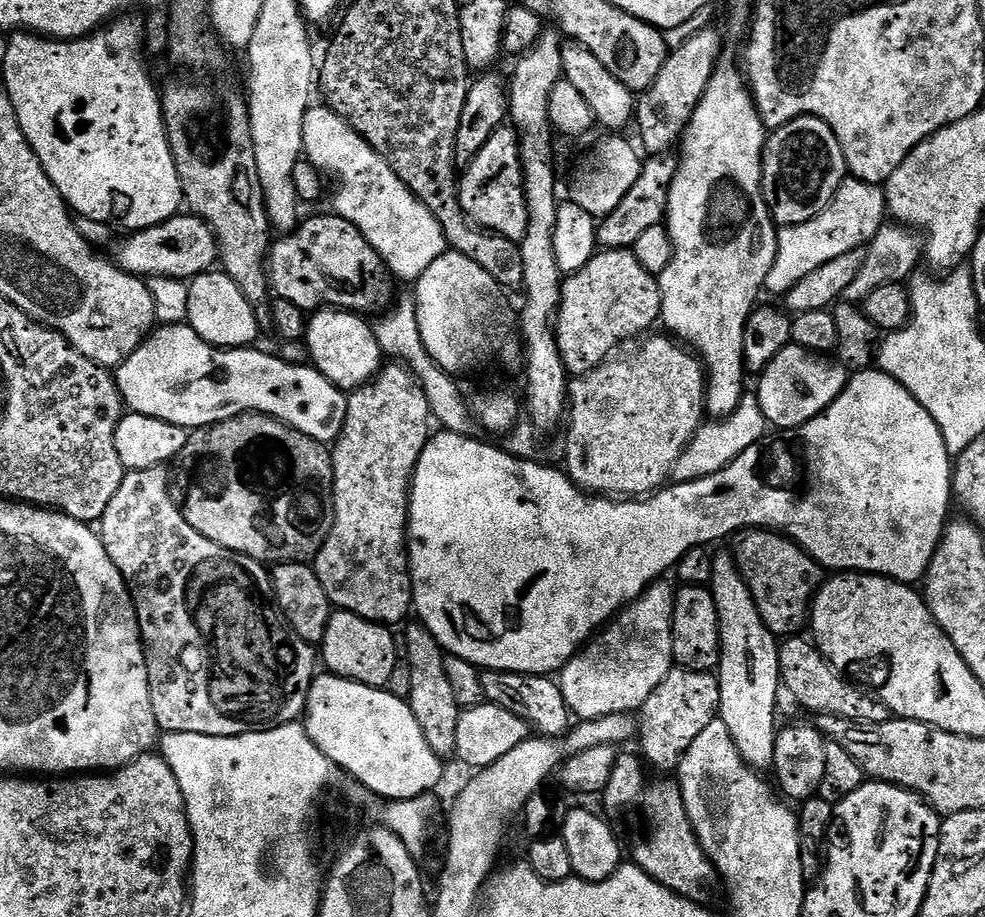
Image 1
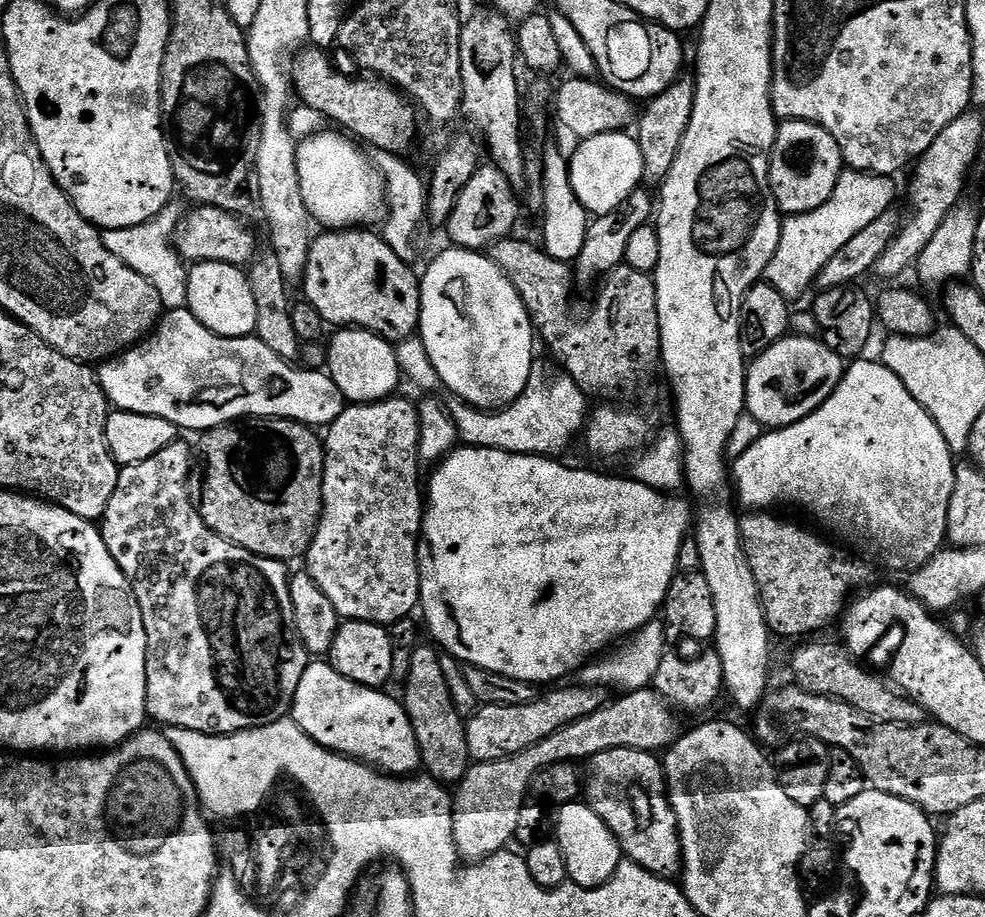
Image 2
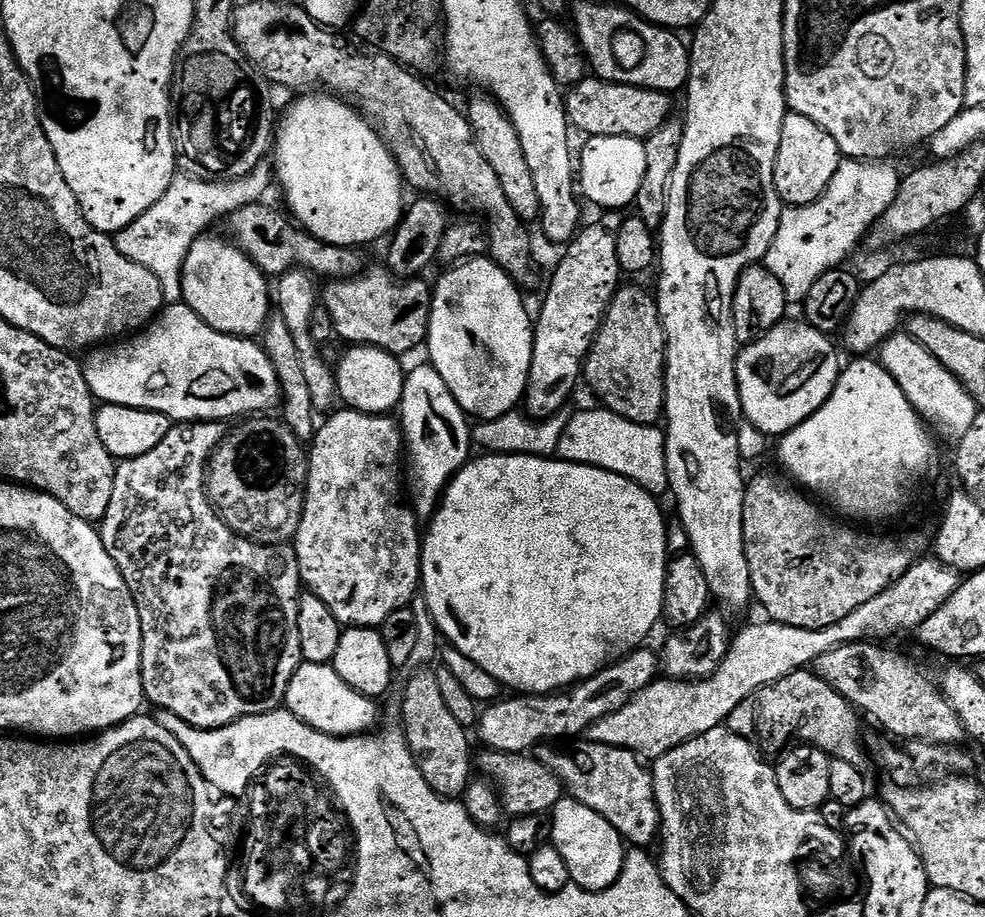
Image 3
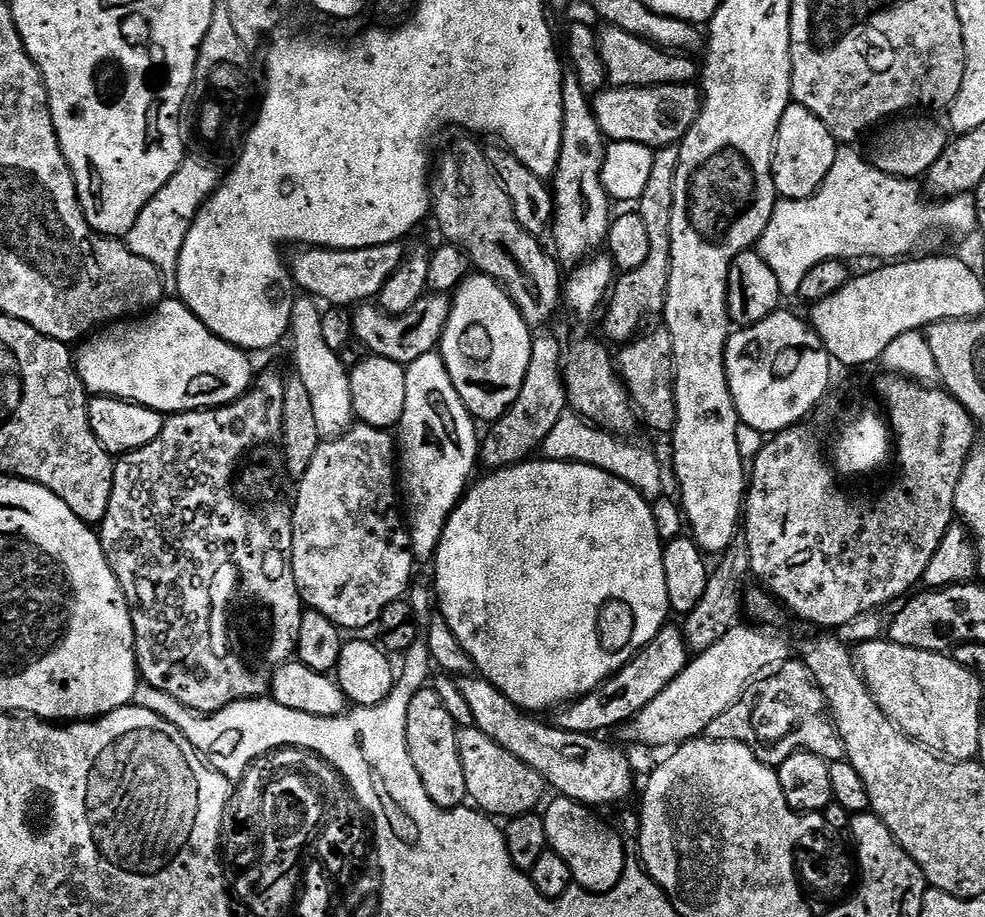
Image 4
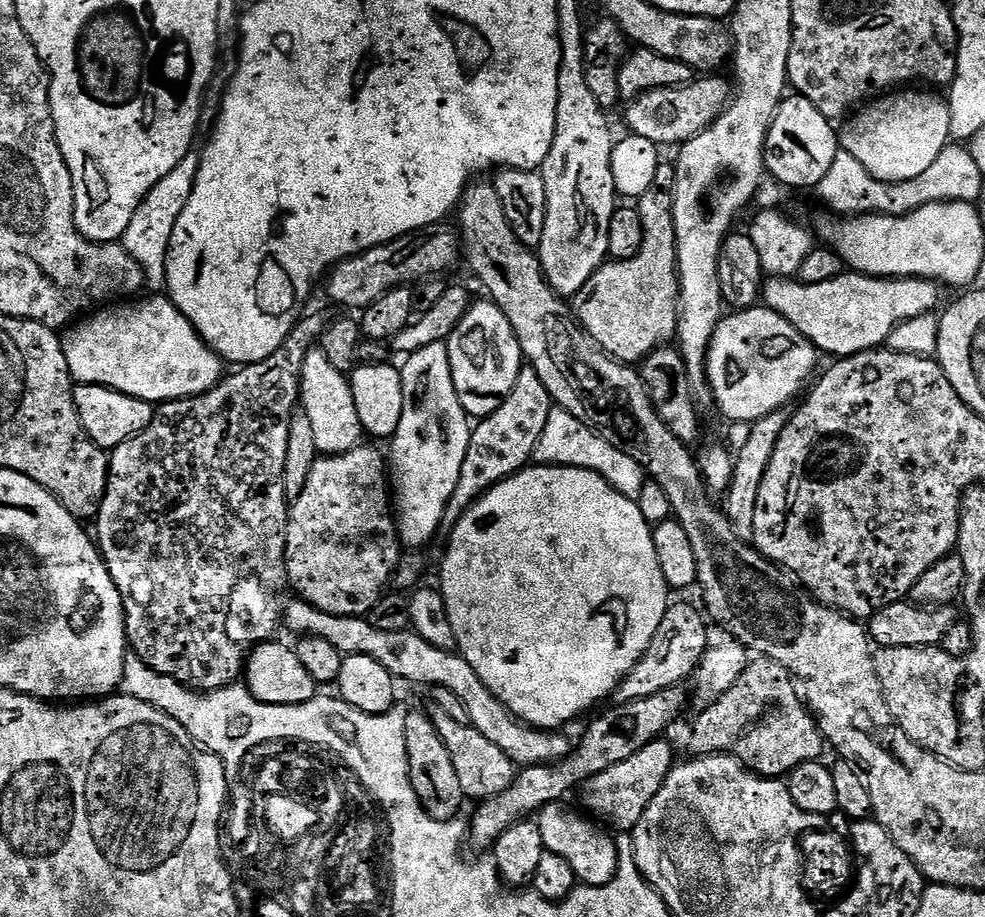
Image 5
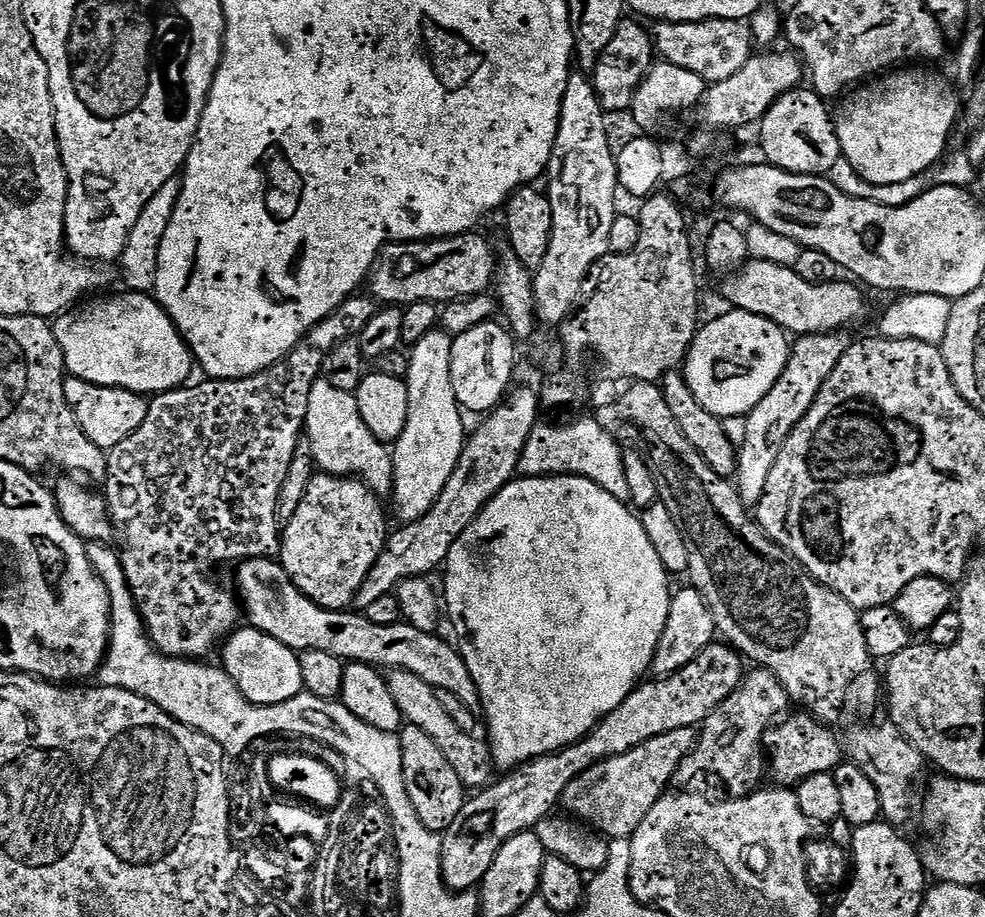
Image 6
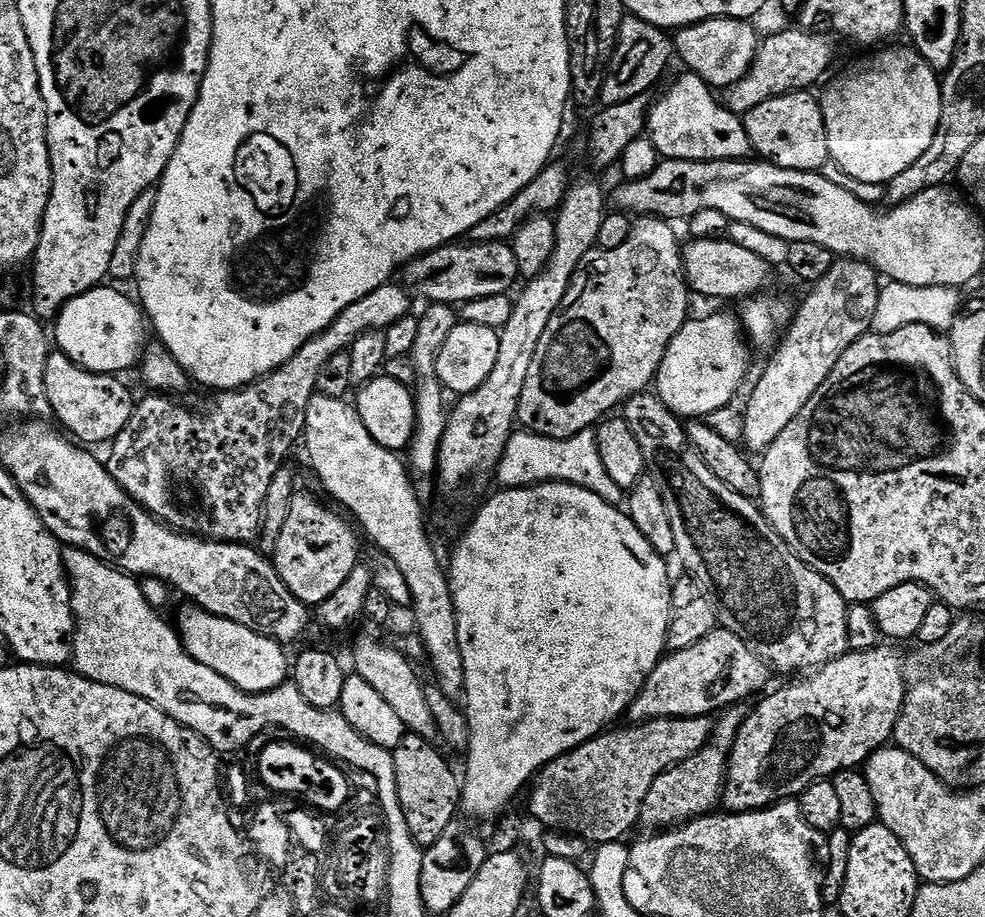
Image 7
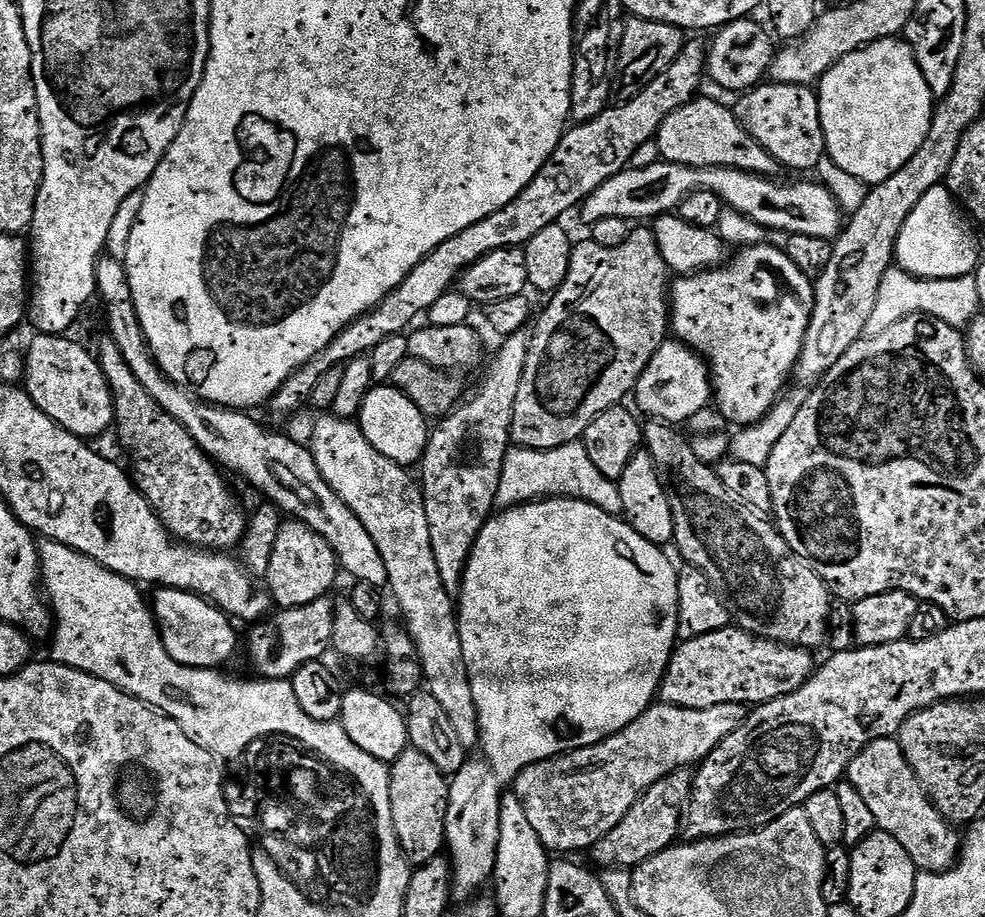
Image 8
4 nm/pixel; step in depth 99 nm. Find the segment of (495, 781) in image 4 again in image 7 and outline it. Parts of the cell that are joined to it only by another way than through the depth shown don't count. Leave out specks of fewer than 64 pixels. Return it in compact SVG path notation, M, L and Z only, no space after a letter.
M360 640L352 652L352 664L356 667L353 668L355 675L360 676L362 682L370 682L370 686L374 686L374 691L393 708L394 714L402 720L409 733L430 741L439 737L437 717L428 705L428 696L420 685L420 676L412 669L415 668L413 661L407 660L399 647L387 648L376 640Z

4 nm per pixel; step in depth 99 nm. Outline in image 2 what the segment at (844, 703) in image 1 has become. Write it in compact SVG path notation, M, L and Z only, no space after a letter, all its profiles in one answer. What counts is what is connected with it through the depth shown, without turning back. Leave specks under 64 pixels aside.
M804 642L800 649L797 650L796 653L792 656L792 676L794 679L795 687L804 688L807 692L817 692L820 696L828 696L831 700L841 700L842 702L846 702L851 706L851 708L857 708L861 714L871 717L872 720L877 722L883 722L885 724L898 724L898 725L919 725L921 721L925 719L926 713L923 708L920 707L919 704L916 703L915 700L908 699L907 696L904 695L903 692L897 690L891 683L884 684L884 680L880 676L875 676L872 672L867 672L866 669L863 668L860 664L855 664L853 657L849 655L847 651L839 643L836 644L808 644L812 642Z

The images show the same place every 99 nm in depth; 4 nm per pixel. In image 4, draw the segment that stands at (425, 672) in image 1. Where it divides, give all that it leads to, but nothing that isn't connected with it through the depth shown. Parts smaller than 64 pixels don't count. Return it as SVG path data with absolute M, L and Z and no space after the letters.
M431 686L420 689L410 702L410 710L406 710L406 746L410 750L410 762L414 762L414 770L418 770L418 778L422 778L422 787L439 808L459 808L469 799L466 788L466 777L459 758L458 729L454 718L450 718L442 706L442 698Z

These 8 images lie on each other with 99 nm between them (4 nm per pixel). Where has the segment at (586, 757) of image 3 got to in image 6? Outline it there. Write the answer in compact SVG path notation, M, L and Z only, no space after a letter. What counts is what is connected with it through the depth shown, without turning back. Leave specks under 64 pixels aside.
M272 558L245 560L236 570L236 584L240 587L241 596L239 599L246 620L248 616L247 623L262 634L282 642L282 646L291 648L297 654L322 650L322 654L334 654L334 658L345 662L371 664L377 670L406 670L441 693L449 692L466 707L479 709L480 695L474 680L470 678L470 672L466 670L464 660L459 651L449 641L448 645L440 634L423 632L403 622L374 626L374 622L370 622L367 615L359 611L318 606L306 598L298 586L294 586L283 566Z

